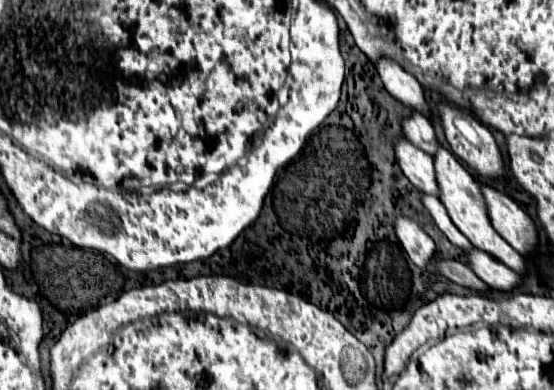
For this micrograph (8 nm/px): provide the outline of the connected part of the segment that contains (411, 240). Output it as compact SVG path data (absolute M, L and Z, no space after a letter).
M397 218L395 224L395 232L397 238L403 246L403 250L407 252L407 256L411 258L413 264L417 264L419 268L425 268L433 256L435 256L435 242L423 232L423 228L411 220L411 218Z

